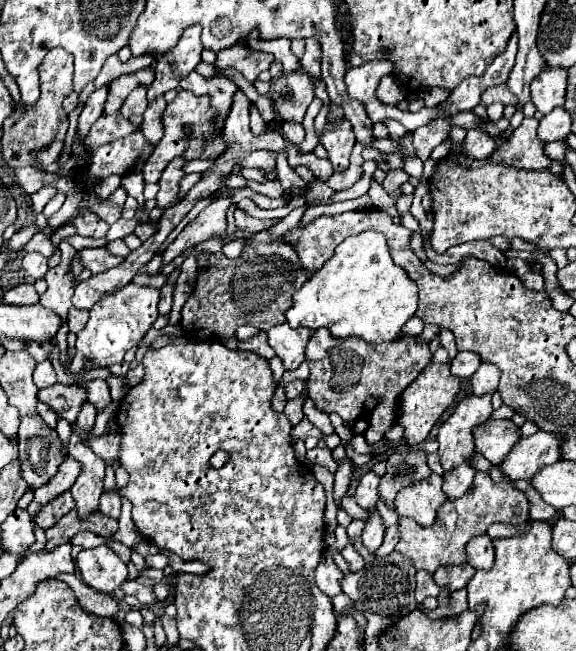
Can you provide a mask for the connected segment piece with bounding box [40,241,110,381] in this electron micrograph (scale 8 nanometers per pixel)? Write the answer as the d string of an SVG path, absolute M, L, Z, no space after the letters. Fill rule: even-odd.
M62 241L60 245L58 245L58 249L60 249L60 263L54 267L54 269L50 269L48 273L46 273L46 283L48 283L48 291L40 297L40 305L42 307L46 307L46 309L50 309L50 311L54 311L60 319L62 319L62 327L58 329L58 333L56 333L56 343L58 343L58 347L60 347L60 361L62 361L62 365L64 365L64 369L66 369L66 373L70 375L76 381L91 381L97 378L104 379L105 381L110 376L110 371L106 368L97 368L91 370L89 373L85 375L85 380L82 378L78 378L77 375L72 375L70 373L70 369L68 369L68 357L66 357L66 347L68 347L68 343L66 343L66 335L68 335L68 311L70 311L70 307L72 307L72 303L70 303L70 297L72 297L72 291L74 291L74 285L76 285L76 275L72 273L72 257L74 257L74 247L70 247L70 243L66 243L66 241Z

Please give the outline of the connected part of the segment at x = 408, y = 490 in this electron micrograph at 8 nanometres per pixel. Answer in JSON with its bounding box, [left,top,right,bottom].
[394,475,448,525]

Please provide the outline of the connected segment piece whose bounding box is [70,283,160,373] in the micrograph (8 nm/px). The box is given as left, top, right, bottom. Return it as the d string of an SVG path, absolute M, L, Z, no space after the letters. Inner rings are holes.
M130 283L128 287L120 289L116 295L108 295L108 299L100 299L100 303L92 307L86 327L78 333L76 355L70 363L70 369L74 373L80 373L86 367L106 367L106 365L120 363L126 351L134 347L136 343L140 343L140 339L146 335L146 331L156 321L158 297L160 297L158 289Z

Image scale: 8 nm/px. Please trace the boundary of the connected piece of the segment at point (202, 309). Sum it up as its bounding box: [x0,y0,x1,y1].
[180,241,306,339]

